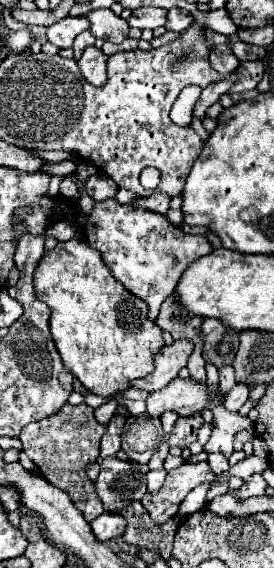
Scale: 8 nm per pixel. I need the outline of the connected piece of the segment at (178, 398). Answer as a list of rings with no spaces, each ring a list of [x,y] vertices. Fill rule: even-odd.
[[[171,380],[165,388],[149,394],[147,398],[147,414],[161,416],[167,410],[177,412],[179,416],[191,416],[195,412],[209,408],[209,386],[205,382],[197,384],[197,380]]]

